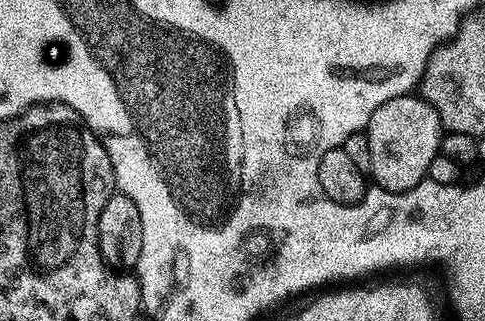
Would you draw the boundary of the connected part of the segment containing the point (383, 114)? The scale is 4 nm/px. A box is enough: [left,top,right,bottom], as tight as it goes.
[365,95,445,193]

